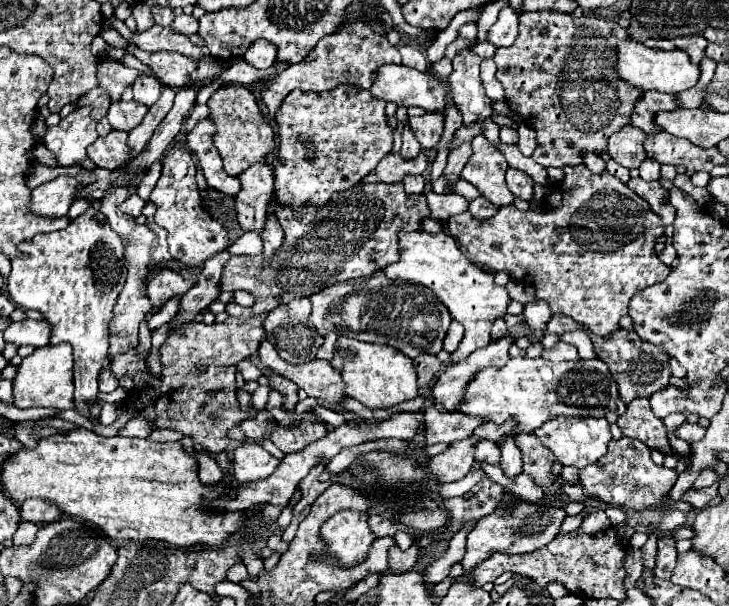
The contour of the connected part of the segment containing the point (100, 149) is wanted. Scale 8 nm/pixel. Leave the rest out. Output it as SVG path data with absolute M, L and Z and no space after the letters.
M112 130L106 136L99 136L87 148L88 157L100 168L118 168L130 158L128 134L122 130Z

